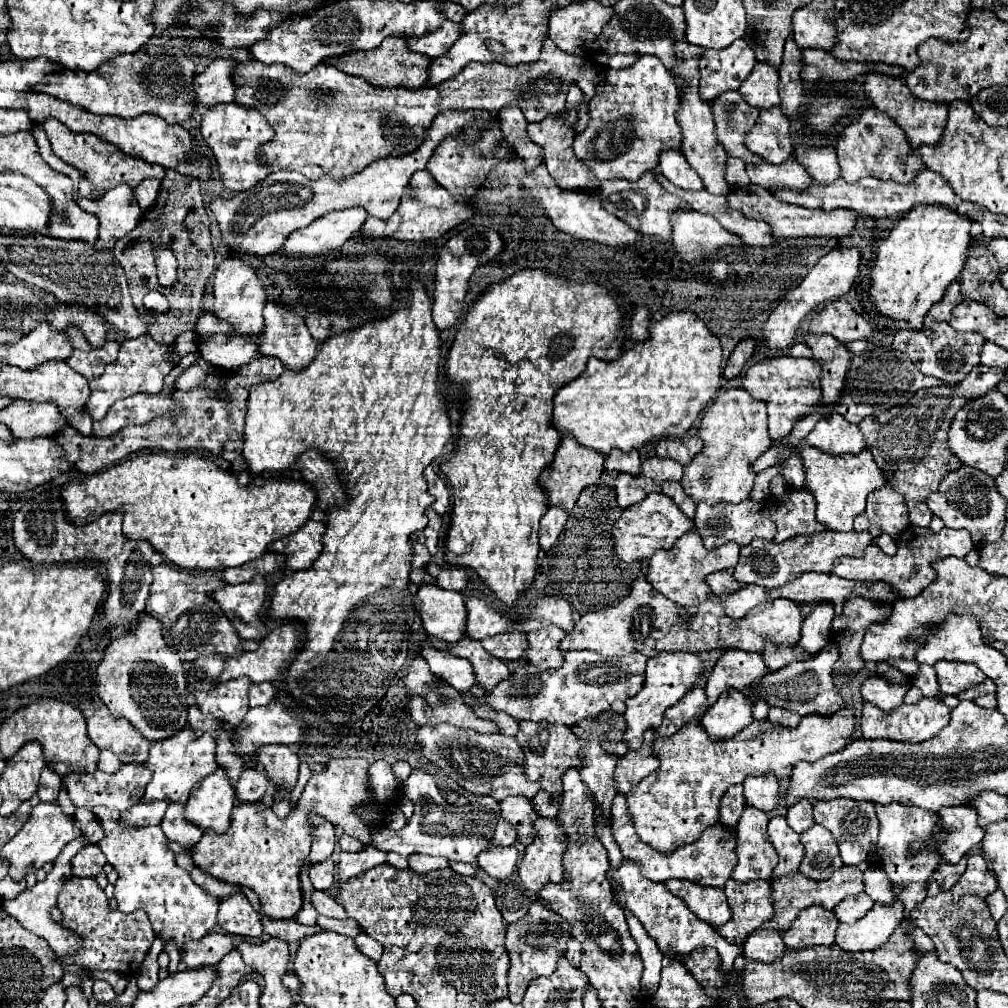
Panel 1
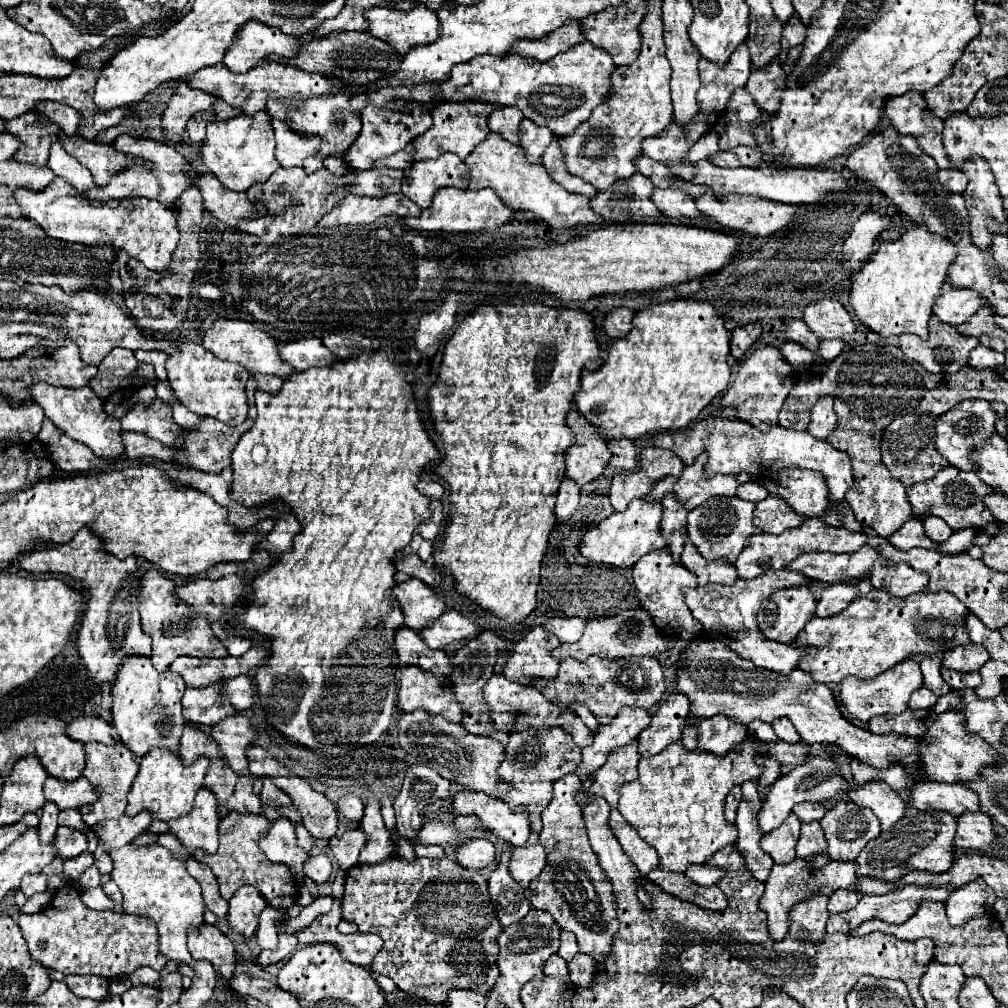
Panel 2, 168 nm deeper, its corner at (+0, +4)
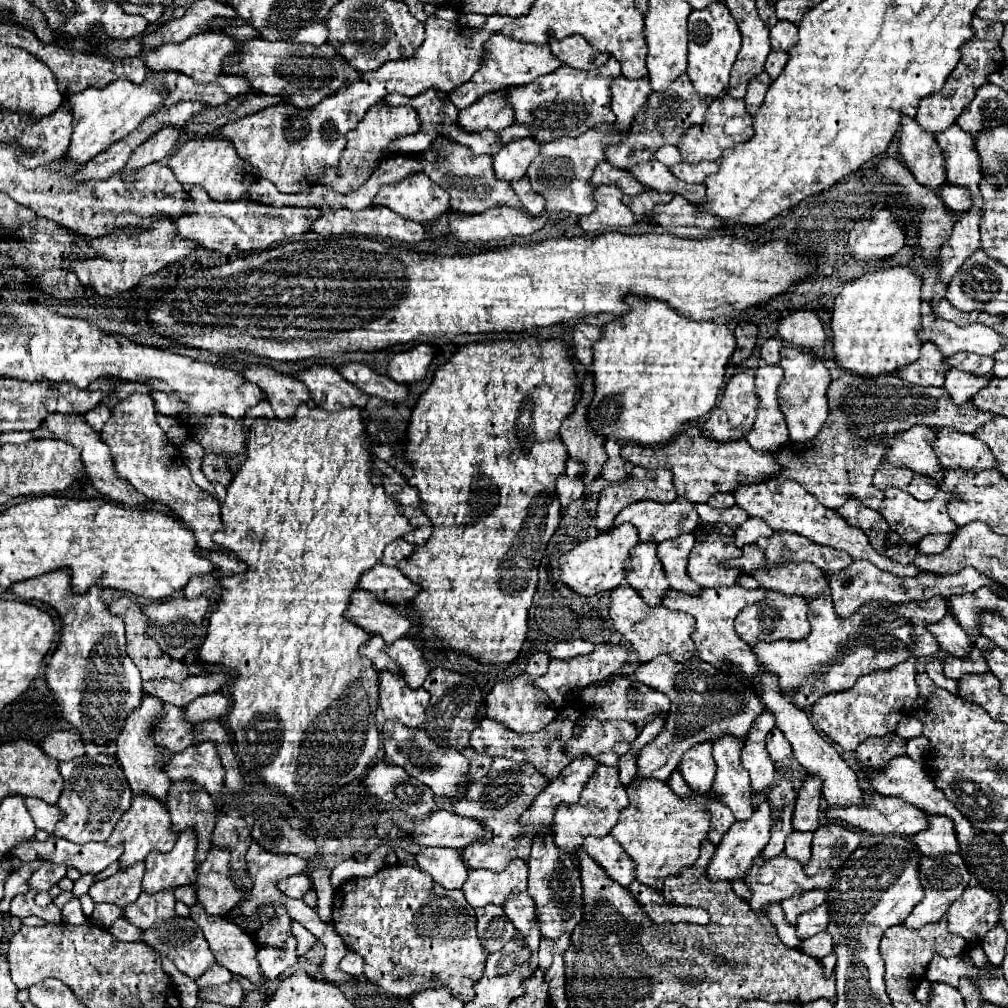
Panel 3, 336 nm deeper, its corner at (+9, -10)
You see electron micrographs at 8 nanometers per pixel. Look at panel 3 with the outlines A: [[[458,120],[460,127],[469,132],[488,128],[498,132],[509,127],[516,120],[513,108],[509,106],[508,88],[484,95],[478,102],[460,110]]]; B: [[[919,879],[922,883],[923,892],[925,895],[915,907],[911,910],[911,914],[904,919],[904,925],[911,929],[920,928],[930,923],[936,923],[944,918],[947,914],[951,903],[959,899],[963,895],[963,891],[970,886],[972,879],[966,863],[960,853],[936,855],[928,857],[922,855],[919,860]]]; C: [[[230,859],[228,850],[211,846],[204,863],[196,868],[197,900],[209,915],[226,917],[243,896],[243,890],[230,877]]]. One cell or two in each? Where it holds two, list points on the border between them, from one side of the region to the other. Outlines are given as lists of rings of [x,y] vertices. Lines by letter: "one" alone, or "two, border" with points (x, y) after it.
A: one
B: one
C: one

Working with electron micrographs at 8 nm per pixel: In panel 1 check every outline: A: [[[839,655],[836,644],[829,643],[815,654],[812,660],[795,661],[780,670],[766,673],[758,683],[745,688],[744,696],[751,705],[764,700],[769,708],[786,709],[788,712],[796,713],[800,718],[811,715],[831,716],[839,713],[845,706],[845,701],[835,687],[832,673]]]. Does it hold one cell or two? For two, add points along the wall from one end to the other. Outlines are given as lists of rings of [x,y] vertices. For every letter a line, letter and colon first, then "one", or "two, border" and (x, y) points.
A: one

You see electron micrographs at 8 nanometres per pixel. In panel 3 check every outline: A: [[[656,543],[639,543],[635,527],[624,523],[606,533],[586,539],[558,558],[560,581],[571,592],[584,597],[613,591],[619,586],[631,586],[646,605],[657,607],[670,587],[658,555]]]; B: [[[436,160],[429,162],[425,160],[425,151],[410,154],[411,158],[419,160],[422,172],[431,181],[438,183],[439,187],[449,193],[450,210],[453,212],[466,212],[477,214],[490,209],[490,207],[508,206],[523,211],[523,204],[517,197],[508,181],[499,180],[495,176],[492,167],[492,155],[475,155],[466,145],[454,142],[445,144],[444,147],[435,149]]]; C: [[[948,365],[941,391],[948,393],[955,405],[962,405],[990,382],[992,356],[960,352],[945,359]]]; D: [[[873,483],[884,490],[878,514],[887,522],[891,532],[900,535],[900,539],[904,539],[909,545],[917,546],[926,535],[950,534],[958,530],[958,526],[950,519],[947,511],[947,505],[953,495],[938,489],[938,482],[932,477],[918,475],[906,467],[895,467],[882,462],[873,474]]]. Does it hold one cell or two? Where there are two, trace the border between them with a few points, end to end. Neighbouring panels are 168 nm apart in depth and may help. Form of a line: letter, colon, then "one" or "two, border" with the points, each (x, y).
A: two, border (638, 542), (629, 552), (629, 557), (625, 561), (626, 574), (623, 584)
B: one
C: two, border (948, 368), (954, 367), (970, 374), (989, 376)
D: two, border (938, 489), (927, 500), (919, 500), (912, 494), (895, 487), (884, 490)

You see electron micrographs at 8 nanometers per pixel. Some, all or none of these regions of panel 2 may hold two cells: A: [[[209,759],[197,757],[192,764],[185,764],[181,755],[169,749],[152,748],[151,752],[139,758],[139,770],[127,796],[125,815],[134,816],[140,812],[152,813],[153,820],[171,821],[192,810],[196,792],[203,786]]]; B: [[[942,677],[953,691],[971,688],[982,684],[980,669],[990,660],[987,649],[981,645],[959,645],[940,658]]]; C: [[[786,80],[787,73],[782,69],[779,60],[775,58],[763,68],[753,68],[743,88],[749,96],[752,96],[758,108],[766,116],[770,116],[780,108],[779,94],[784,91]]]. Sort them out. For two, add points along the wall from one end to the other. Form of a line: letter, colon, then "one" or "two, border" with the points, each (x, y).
A: one
B: two, border (942, 668), (960, 672), (978, 672)
C: one

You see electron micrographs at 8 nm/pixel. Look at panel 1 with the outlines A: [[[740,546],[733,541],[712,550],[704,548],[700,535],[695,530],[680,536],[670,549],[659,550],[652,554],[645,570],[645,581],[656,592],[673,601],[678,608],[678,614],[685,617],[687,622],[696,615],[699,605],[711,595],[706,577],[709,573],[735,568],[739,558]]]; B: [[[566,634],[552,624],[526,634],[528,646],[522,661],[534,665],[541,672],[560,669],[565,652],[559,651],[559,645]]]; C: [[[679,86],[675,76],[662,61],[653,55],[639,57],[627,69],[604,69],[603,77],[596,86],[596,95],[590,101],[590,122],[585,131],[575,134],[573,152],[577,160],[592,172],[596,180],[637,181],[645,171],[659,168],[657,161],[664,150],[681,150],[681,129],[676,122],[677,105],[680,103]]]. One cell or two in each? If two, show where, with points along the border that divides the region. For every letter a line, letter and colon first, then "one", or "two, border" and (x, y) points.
A: one
B: one
C: one

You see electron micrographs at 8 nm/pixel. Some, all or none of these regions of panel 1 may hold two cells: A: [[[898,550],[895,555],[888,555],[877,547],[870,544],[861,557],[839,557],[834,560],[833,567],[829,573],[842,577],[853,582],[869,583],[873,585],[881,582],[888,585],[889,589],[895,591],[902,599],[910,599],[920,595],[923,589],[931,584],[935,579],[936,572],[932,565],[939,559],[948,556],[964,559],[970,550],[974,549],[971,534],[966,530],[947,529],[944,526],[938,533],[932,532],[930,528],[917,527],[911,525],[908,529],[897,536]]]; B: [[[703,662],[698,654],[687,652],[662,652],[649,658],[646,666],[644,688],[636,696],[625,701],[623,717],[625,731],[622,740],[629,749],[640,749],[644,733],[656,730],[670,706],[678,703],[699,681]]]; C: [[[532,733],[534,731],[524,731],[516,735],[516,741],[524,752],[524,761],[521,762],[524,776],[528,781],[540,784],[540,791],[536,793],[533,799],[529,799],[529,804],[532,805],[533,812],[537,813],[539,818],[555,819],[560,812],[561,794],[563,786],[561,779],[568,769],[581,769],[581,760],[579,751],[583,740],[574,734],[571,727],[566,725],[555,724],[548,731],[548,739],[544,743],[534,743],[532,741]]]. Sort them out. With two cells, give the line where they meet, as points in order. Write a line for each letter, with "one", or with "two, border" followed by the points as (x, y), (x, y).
A: one
B: one
C: one

